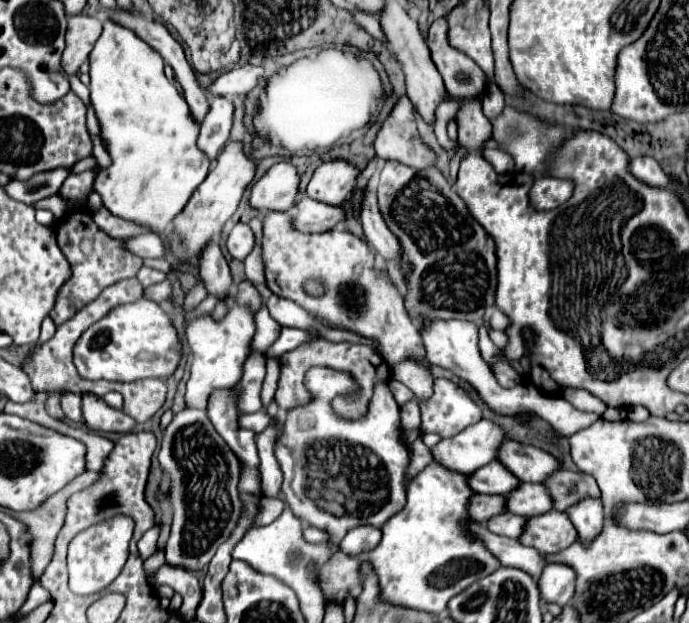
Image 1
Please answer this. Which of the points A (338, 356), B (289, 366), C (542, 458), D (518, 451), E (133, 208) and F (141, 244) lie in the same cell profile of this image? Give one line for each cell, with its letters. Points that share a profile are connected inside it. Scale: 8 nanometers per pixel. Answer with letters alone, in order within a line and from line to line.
A B
C D
E
F

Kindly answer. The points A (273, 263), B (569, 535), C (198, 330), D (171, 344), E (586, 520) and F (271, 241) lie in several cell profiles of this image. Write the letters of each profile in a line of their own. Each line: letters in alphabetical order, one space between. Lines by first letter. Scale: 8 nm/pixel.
A F
B
C
D
E

